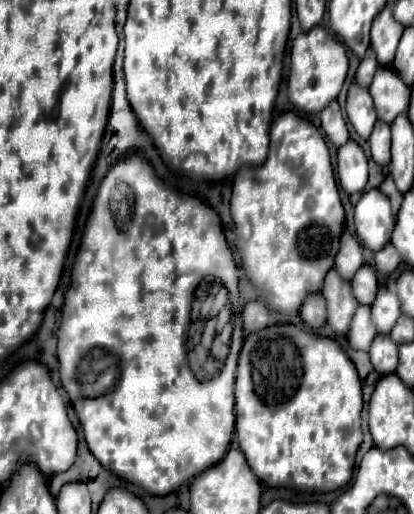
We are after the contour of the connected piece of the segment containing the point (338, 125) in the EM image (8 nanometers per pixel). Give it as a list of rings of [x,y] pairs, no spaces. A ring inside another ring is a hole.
[[[330,102],[322,112],[320,112],[320,120],[322,120],[322,128],[326,132],[326,136],[330,138],[330,142],[340,148],[350,140],[348,134],[348,126],[346,120],[342,116],[342,110],[338,106],[338,102]]]

